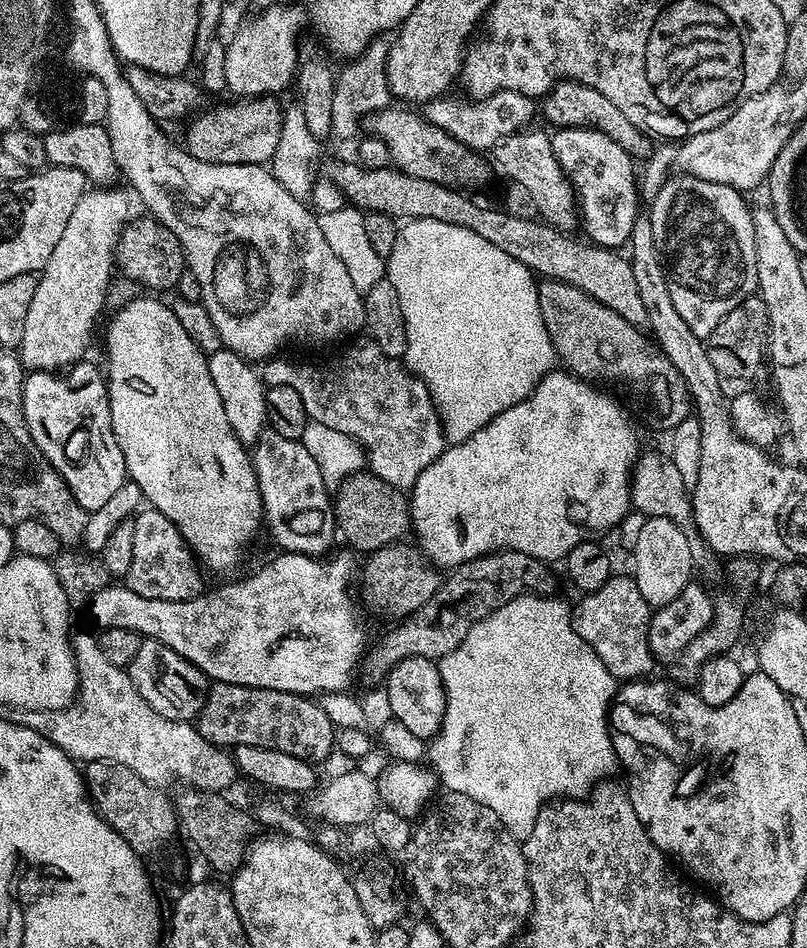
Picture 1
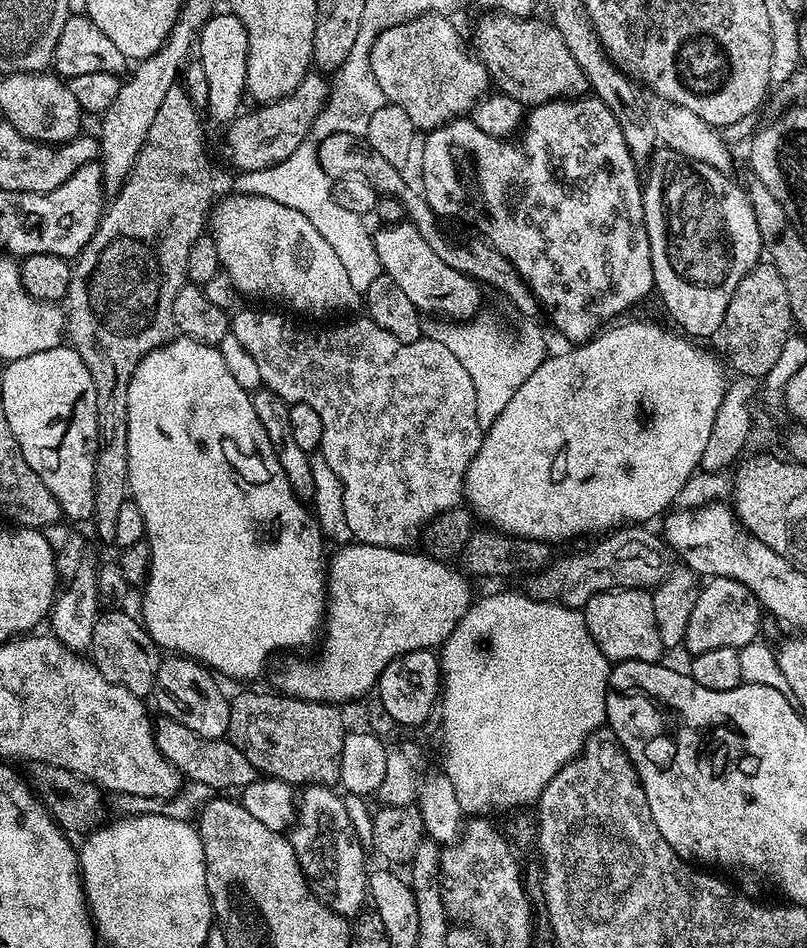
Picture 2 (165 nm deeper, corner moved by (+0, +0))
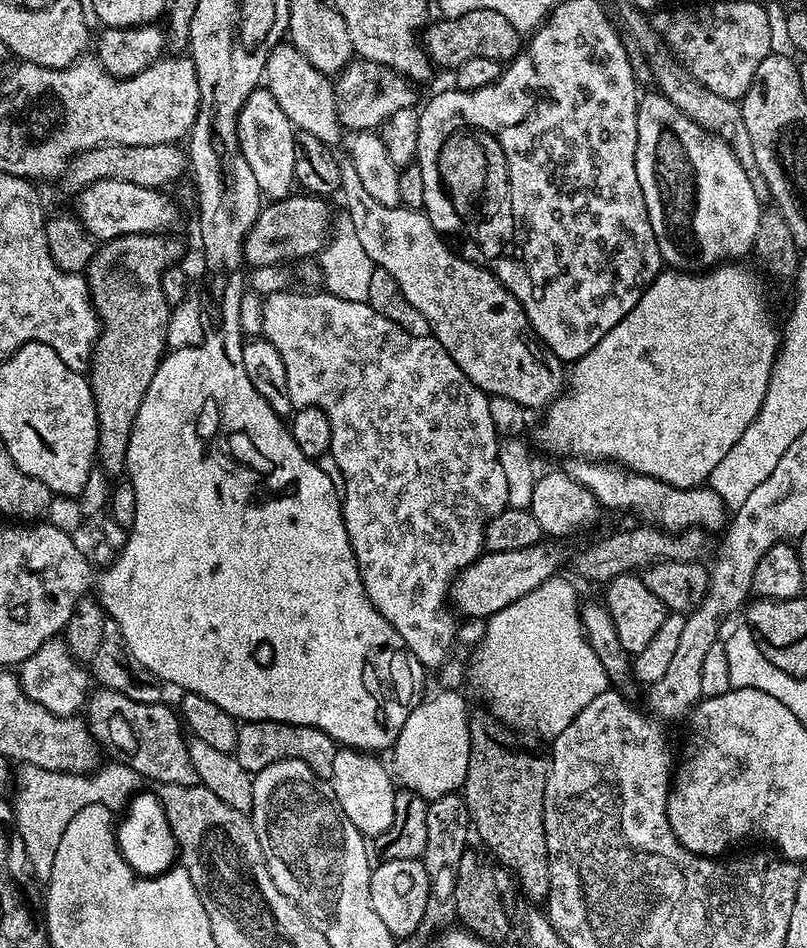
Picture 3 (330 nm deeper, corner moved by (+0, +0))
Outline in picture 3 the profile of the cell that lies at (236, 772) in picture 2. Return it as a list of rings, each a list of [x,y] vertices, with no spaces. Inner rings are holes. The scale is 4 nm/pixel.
[[[97,687],[86,701],[88,729],[96,737],[97,744],[103,746],[107,751],[109,748],[116,755],[113,757],[127,762],[131,768],[138,770],[138,774],[144,777],[145,781],[152,782],[152,780],[156,780],[157,785],[177,784],[178,786],[190,786],[197,783],[198,779],[194,770],[194,762],[190,762],[190,750],[188,749],[186,732],[182,727],[181,717],[173,709],[172,713],[166,705],[167,703],[164,702],[159,704],[134,702],[130,698],[126,698],[126,694],[118,694],[109,688]]]

